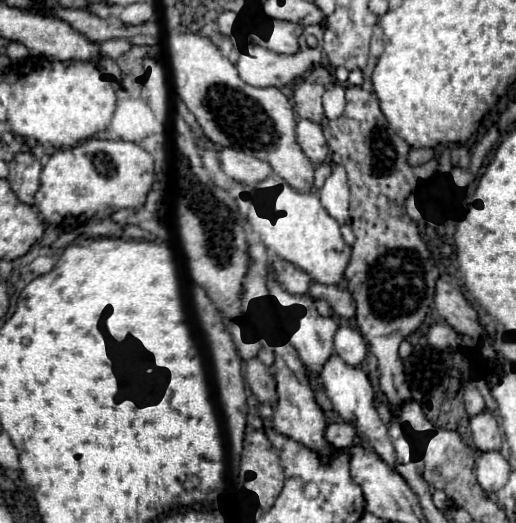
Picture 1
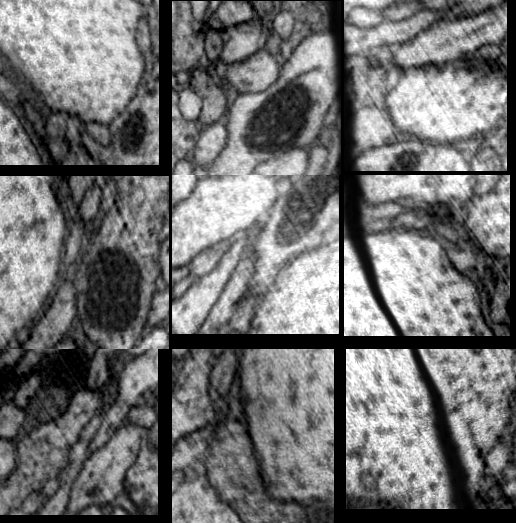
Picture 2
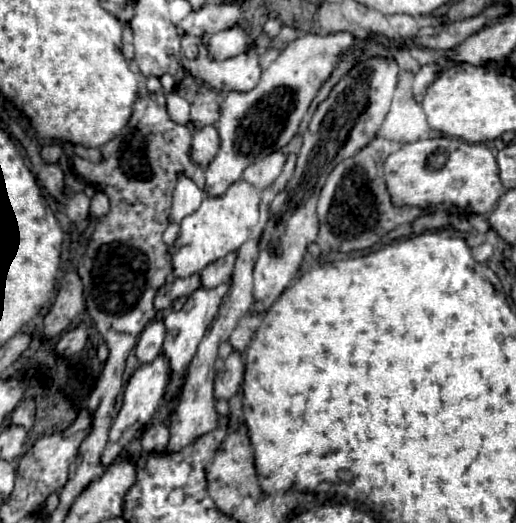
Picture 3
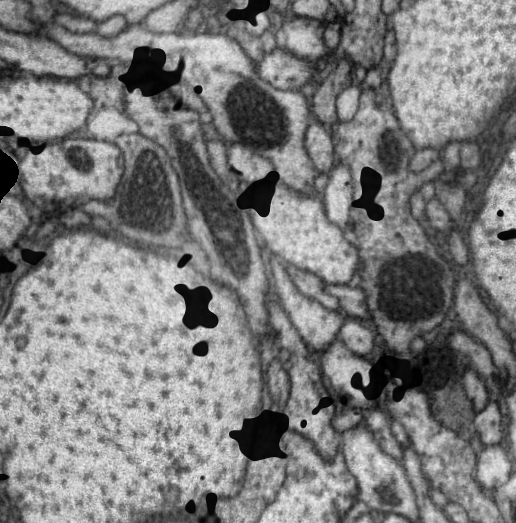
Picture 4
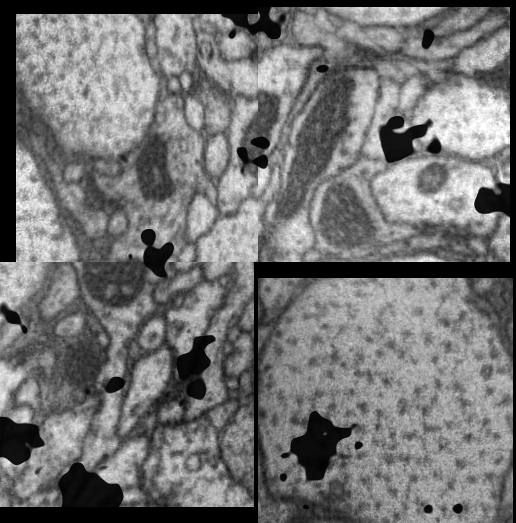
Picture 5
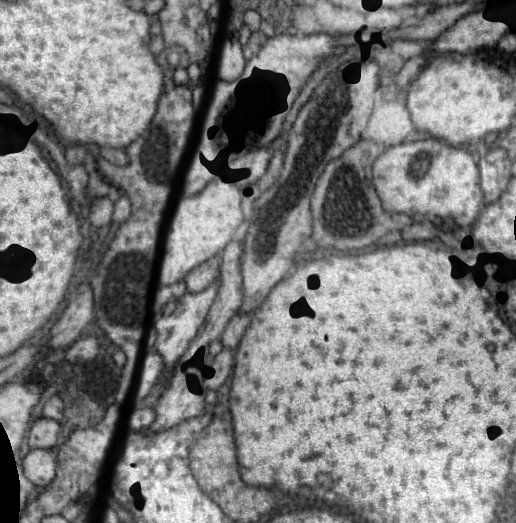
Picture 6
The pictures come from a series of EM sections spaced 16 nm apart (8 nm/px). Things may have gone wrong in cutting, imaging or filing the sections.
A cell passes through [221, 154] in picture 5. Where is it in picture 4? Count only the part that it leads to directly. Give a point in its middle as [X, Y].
[318, 145]

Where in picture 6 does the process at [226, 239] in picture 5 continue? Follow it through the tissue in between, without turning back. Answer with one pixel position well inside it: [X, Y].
[201, 226]

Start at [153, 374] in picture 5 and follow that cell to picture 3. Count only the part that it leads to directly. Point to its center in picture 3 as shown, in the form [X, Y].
[143, 393]

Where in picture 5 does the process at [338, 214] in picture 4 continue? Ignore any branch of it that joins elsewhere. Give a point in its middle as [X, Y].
[202, 215]

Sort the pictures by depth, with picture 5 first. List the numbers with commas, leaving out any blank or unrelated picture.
5, 3, 6, 1, 2, 4

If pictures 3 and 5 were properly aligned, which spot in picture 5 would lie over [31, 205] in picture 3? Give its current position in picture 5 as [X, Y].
[50, 225]

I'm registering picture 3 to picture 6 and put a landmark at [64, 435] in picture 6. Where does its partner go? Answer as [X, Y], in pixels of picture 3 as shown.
[29, 442]

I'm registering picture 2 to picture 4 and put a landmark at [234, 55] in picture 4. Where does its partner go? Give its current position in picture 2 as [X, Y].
[303, 55]

